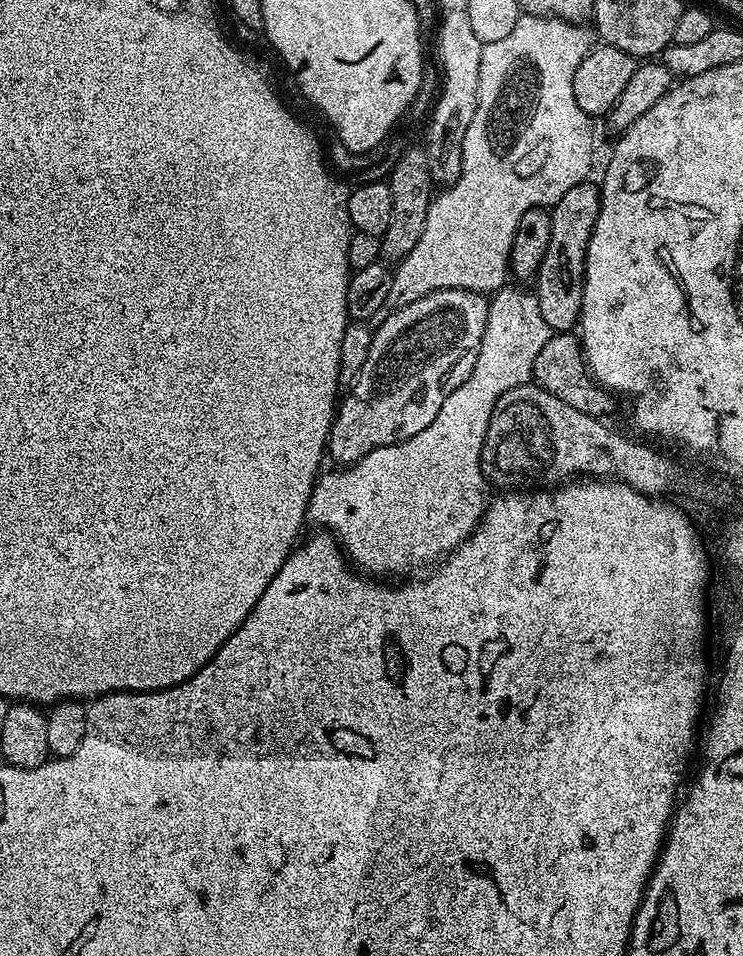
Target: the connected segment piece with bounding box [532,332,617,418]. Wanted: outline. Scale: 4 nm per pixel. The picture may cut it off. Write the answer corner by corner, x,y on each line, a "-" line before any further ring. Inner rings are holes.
572,332
553,334
538,350
538,358
534,358
532,380
542,390
554,394
554,398
562,398
566,406
574,406
574,410
582,410
582,414
590,414
597,418
608,418
616,408
617,397
602,387
588,370
584,361
584,345
579,335

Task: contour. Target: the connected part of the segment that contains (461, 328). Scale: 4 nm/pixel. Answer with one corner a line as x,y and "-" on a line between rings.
443,288
409,304
393,307
393,312
388,317
385,315
379,321
380,325
375,325
366,362
358,378
347,389
348,397
339,401
332,434
328,437
327,455
331,459
333,456
340,466
356,464
370,454
370,450
414,438
418,430
426,430
426,426
434,422
438,410
442,410
442,402
446,402
446,398
470,378
488,325
489,307
490,300
485,293
457,288

